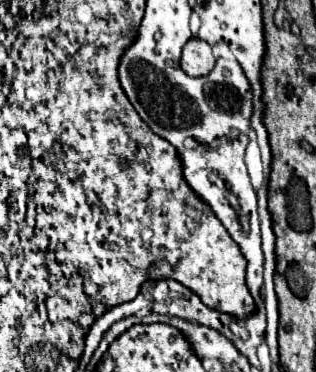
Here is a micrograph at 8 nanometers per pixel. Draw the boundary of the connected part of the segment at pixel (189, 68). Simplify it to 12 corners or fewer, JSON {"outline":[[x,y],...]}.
{"outline":[[192,38],[182,48],[180,68],[206,76],[216,62],[208,42]]}

